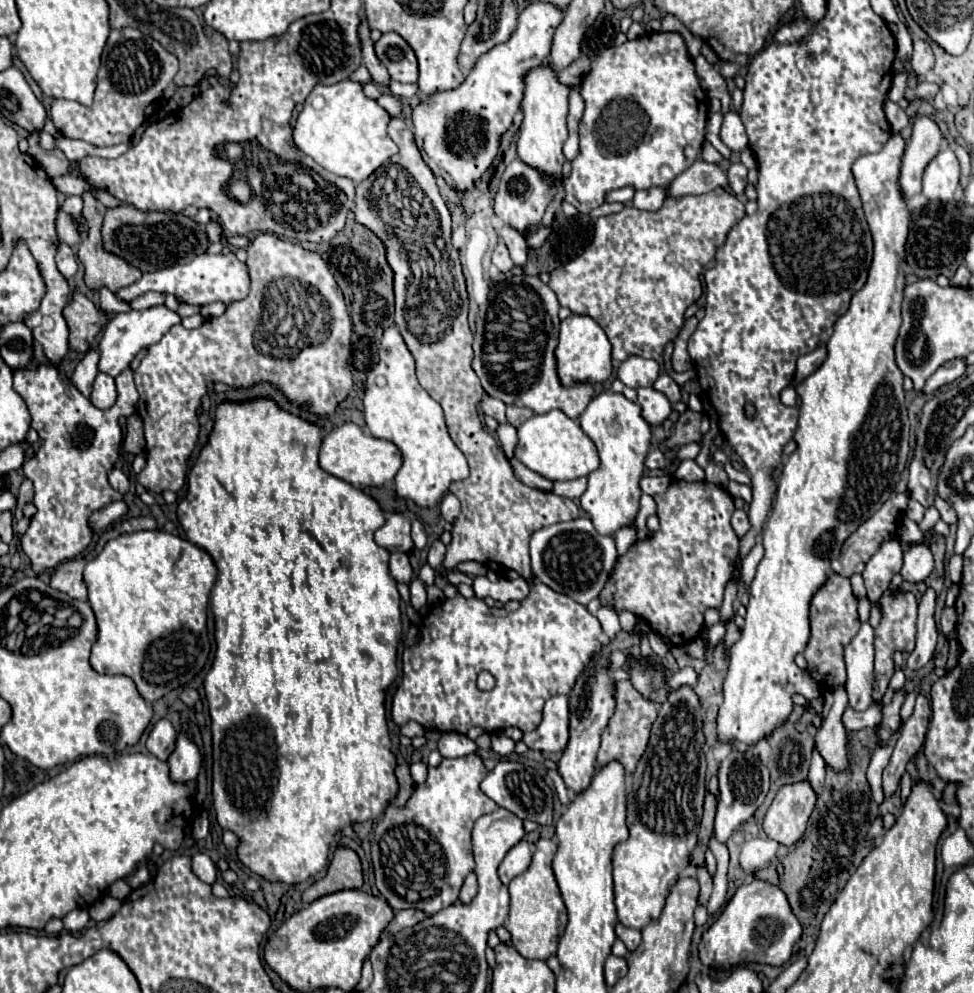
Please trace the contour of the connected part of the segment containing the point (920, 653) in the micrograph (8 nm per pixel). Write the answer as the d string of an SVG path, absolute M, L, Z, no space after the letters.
M927 588L919 600L919 620L917 620L917 646L907 658L909 670L921 670L935 652L937 644L937 624L935 624L935 598L937 592Z

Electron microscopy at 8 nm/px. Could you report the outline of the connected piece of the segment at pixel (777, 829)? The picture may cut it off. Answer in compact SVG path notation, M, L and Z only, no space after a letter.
M809 780L783 786L765 814L763 820L765 834L777 840L779 844L785 846L795 844L807 828L815 802L817 794L811 788Z

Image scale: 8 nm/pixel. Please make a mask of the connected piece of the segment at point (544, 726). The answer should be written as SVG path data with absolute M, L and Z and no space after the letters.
M551 696L543 708L541 724L523 736L523 742L531 750L541 752L561 752L569 740L569 696Z

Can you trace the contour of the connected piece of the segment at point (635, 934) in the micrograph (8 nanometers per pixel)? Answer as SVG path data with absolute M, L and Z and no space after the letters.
M617 922L617 924L615 924L615 932L617 932L617 938L627 946L629 952L633 952L633 950L641 944L641 932L639 932L639 930L627 928L627 926L623 926L621 922Z

